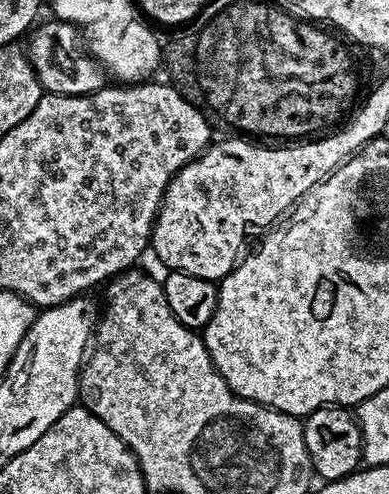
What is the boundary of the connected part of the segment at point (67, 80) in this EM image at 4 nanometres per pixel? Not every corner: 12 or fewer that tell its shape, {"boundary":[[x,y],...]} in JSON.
{"boundary":[[49,20],[29,34],[43,90],[84,95],[104,70],[80,30]]}

